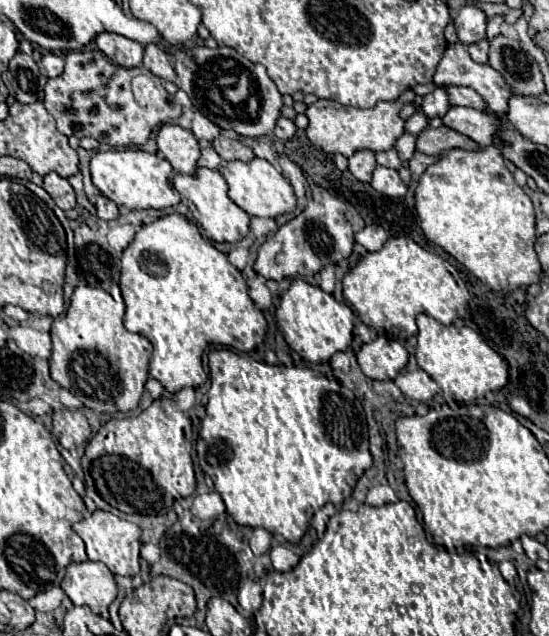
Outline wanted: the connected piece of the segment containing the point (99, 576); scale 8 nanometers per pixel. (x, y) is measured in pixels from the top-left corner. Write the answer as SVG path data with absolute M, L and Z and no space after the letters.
M102 562L70 564L62 580L62 590L76 606L90 606L94 614L108 618L108 606L116 598L114 574Z

